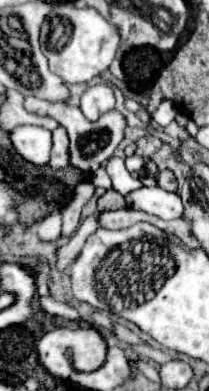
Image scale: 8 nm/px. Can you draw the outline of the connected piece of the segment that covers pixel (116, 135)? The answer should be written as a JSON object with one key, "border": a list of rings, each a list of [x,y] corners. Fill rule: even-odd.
{"border":[[[30,97],[24,101],[24,105],[28,107],[30,113],[48,113],[50,117],[54,117],[66,131],[68,131],[68,139],[70,139],[70,147],[68,147],[68,161],[72,167],[80,169],[80,171],[96,171],[104,161],[108,161],[114,153],[114,149],[118,147],[118,143],[124,137],[124,127],[126,121],[118,111],[110,111],[106,113],[102,119],[98,119],[96,123],[86,121],[86,117],[82,115],[82,111],[74,105],[68,103],[58,103],[58,105],[50,105],[48,101],[38,101],[36,97]]]}

